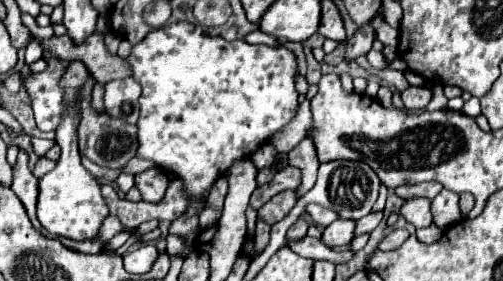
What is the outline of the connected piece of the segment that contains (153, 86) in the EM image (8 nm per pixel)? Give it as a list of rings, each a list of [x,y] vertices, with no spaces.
[[[174,22],[148,32],[142,42],[132,46],[126,62],[132,68],[132,78],[142,86],[136,156],[154,162],[184,182],[184,194],[188,196],[186,216],[200,216],[206,204],[204,194],[214,182],[236,160],[250,158],[268,144],[298,112],[298,62],[296,54],[284,46],[256,46],[246,40],[228,42],[222,36],[206,34],[198,24]]]

